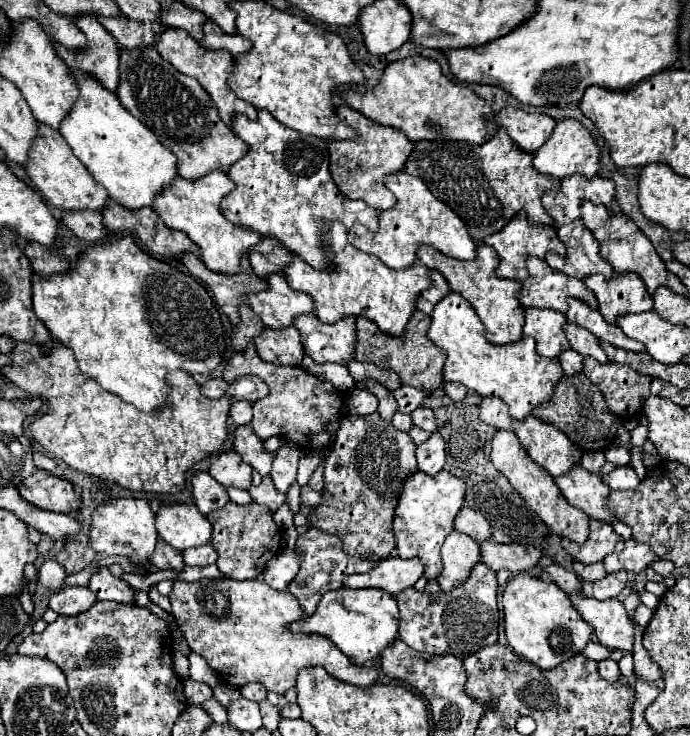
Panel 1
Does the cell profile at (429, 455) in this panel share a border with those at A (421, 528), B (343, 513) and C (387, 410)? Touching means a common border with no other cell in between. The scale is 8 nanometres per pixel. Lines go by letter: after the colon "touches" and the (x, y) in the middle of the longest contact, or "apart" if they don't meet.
A: touches (430, 475)
B: touches (416, 459)
C: apart

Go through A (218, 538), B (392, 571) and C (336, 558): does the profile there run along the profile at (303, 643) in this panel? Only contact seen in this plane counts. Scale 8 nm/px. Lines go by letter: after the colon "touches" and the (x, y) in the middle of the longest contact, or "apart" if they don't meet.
A: touches (241, 579)
B: apart
C: touches (297, 601)

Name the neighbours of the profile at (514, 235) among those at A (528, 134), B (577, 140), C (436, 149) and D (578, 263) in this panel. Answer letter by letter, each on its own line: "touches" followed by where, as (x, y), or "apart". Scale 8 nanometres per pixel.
A: apart
B: apart
C: touches (513, 218)
D: touches (561, 243)

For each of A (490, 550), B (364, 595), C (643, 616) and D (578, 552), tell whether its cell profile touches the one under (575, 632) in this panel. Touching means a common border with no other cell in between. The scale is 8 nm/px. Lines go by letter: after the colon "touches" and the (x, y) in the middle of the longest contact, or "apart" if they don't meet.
A: touches (523, 572)
B: apart
C: apart
D: apart

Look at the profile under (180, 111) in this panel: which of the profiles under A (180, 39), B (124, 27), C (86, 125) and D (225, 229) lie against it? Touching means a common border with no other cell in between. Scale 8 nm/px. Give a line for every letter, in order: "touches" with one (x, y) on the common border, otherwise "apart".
A: touches (197, 81)
B: touches (137, 47)
C: touches (151, 131)
D: touches (203, 176)

